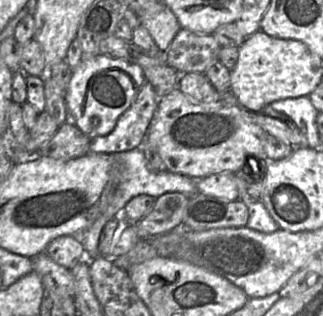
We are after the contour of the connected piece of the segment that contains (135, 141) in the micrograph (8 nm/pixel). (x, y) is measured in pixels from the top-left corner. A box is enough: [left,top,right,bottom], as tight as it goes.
[90,82,159,154]

